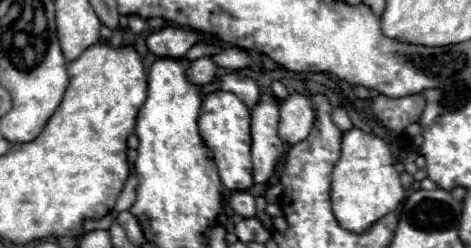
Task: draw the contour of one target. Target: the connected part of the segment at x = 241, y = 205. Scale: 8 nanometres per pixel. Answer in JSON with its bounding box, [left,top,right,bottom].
[227,191,257,219]

